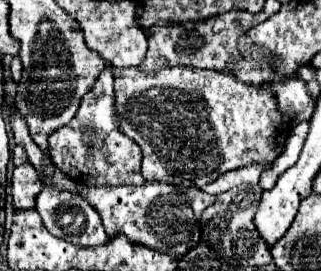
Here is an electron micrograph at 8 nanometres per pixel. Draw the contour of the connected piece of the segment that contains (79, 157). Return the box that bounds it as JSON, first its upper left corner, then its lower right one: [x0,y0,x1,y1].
[49,67,145,185]

